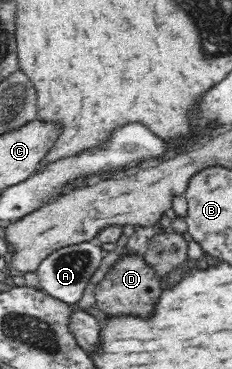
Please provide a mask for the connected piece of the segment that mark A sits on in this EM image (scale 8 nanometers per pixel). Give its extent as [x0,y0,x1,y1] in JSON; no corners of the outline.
[36,242,104,303]

